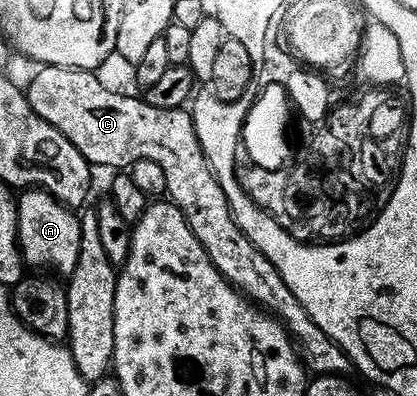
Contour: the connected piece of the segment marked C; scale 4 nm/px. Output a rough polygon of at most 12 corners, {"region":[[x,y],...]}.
{"region":[[89,69],[27,102],[91,164],[153,159],[205,255],[287,328],[312,374],[353,366],[235,222],[186,108]]}

